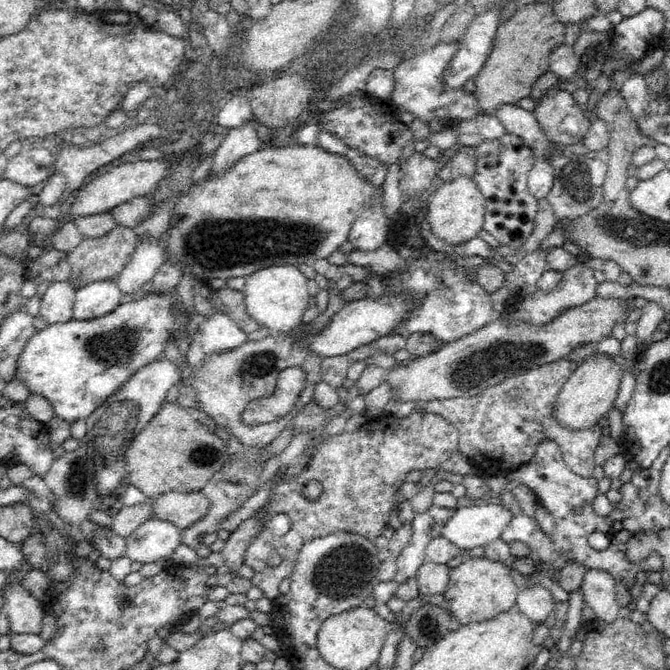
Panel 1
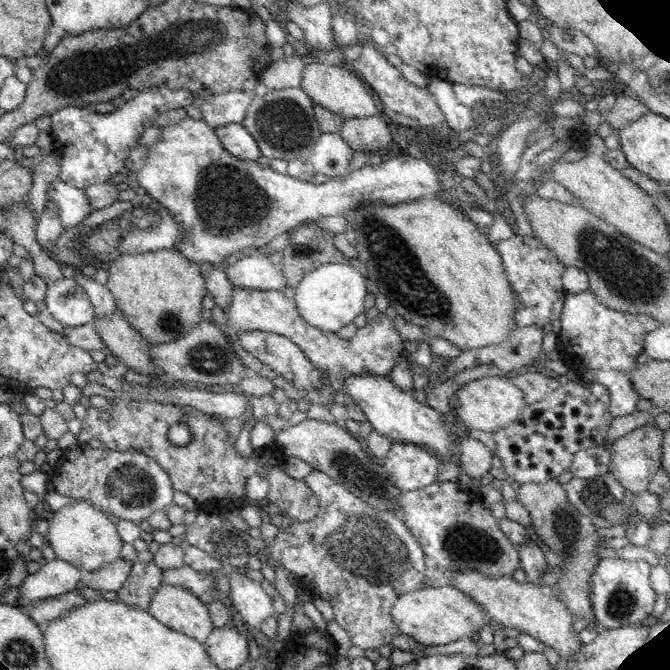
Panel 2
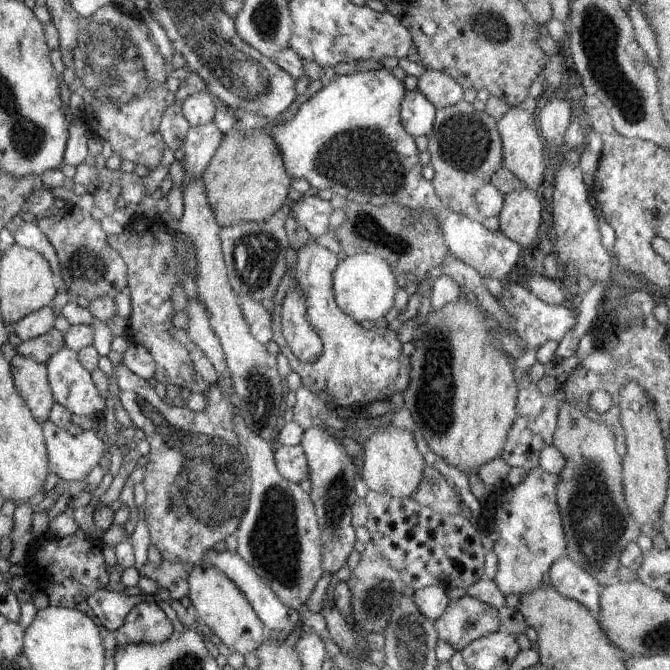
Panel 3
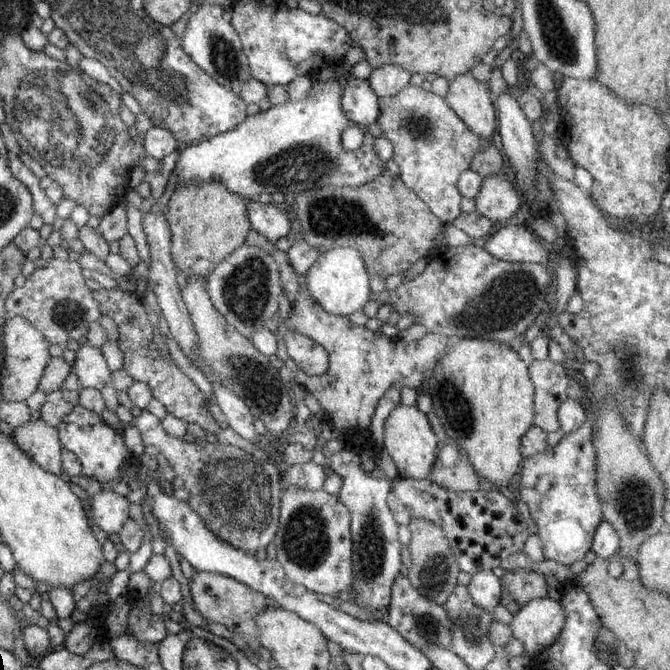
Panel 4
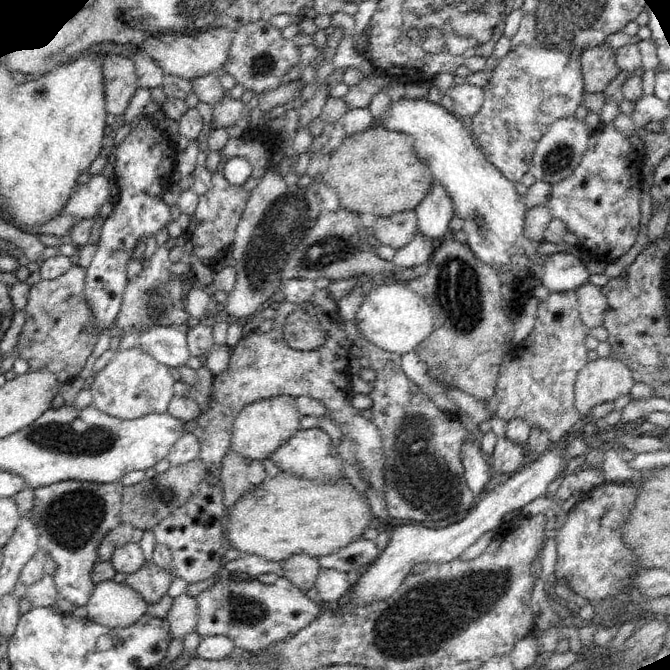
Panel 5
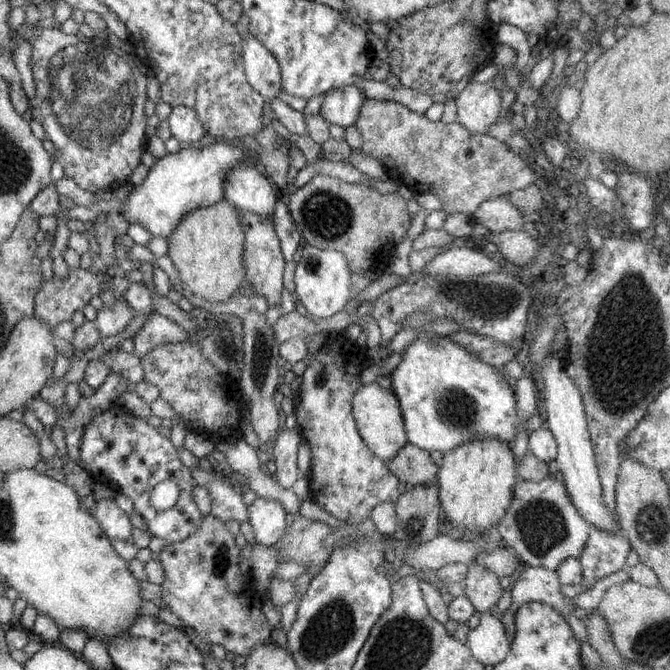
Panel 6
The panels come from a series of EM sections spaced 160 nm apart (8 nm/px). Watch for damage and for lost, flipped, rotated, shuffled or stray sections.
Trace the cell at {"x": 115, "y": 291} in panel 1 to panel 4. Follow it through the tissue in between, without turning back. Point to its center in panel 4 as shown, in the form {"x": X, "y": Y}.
{"x": 361, "y": 106}

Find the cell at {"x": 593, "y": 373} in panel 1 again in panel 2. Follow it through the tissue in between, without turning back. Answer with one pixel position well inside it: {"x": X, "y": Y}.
{"x": 432, "y": 616}

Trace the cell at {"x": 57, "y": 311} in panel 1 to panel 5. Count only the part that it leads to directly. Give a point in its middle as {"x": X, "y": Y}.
{"x": 592, "y": 302}

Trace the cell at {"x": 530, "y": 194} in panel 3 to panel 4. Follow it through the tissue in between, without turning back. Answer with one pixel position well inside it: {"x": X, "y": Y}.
{"x": 499, "y": 201}

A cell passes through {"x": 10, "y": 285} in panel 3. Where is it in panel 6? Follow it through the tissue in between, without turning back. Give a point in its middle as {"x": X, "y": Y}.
{"x": 12, "y": 378}

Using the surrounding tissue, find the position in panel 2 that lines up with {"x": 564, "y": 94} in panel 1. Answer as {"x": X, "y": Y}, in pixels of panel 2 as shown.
{"x": 661, "y": 436}

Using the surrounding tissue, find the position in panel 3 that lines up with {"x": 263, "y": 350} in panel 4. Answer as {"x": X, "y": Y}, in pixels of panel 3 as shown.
{"x": 262, "y": 336}

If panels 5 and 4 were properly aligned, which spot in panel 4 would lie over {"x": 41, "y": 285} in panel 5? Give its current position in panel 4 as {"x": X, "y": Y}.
{"x": 188, "y": 604}

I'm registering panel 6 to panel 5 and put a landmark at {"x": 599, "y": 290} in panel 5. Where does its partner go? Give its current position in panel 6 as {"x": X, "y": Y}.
{"x": 394, "y": 84}

